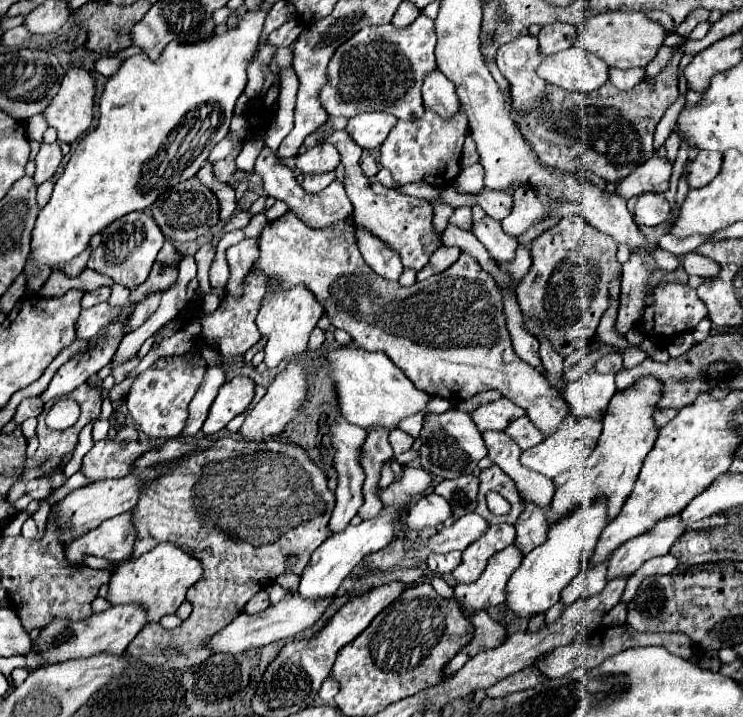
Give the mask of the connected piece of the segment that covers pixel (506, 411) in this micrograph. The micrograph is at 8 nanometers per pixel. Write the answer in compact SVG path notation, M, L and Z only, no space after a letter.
M502 396L494 402L478 406L478 410L474 410L470 416L474 418L476 426L484 432L484 430L506 430L508 424L524 416L524 412L512 400L506 400Z

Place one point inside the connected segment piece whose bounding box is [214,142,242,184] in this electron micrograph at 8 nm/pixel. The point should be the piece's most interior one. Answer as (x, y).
(224, 169)

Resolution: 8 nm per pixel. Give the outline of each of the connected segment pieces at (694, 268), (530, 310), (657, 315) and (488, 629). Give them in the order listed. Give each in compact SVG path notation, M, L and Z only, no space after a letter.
M690 252L684 256L684 268L690 276L698 274L698 276L710 276L718 272L718 266L714 264L714 260L706 258L706 256L698 256L696 252Z
M580 216L580 222L574 224L572 218L562 218L556 226L548 228L538 238L534 238L528 244L528 250L532 256L532 266L516 288L518 304L526 314L534 314L542 320L544 334L548 336L556 352L560 356L570 356L574 350L584 348L594 338L598 322L610 306L610 282L622 276L620 262L616 258L616 248L604 250L604 234L598 232L594 226L586 224L586 220Z
M660 284L654 290L654 304L650 304L642 316L642 330L650 336L654 334L662 334L666 338L674 336L676 332L686 332L692 330L702 318L706 318L708 310L704 306L704 302L696 296L696 290L690 286L682 286L682 284Z
M485 610L476 611L470 616L475 626L474 638L462 650L452 658L445 666L445 672L452 674L458 671L470 658L478 653L499 646L506 639L505 628L491 620Z

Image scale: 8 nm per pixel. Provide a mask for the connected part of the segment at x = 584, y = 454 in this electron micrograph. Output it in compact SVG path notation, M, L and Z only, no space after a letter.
M568 416L560 430L556 432L556 436L548 436L544 442L540 442L538 446L534 448L528 448L520 454L520 460L526 468L534 470L534 472L540 472L548 478L554 478L574 466L580 466L588 460L590 452L594 450L598 438L600 438L600 432L602 432L602 422L598 420L592 420L592 418L576 418L576 416Z

